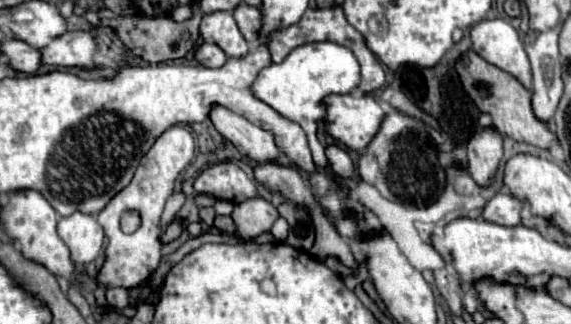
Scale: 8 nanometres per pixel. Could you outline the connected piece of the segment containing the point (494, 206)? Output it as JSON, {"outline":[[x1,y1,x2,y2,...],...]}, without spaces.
{"outline":[[499,191,485,207,483,207,483,219,489,223,513,227,521,223,521,201,511,197,505,191]]}

